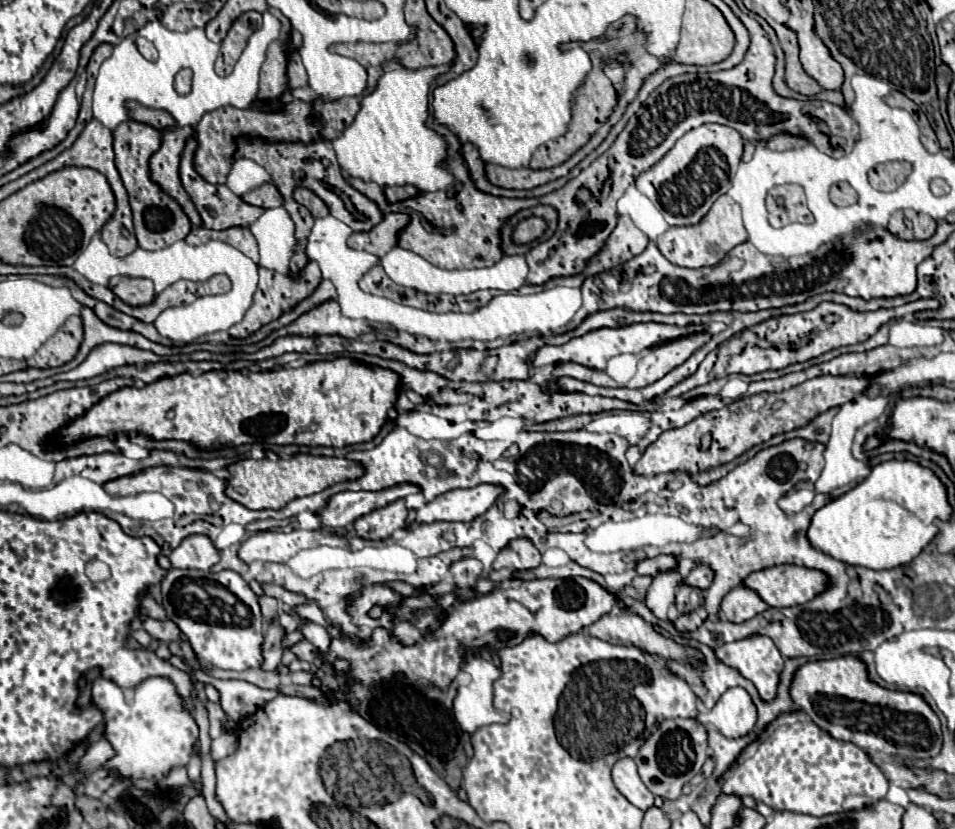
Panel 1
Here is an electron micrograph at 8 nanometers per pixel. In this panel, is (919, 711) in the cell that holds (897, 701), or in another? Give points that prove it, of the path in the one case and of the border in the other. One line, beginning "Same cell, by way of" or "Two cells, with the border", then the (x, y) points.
Same cell, by way of (915, 708)

